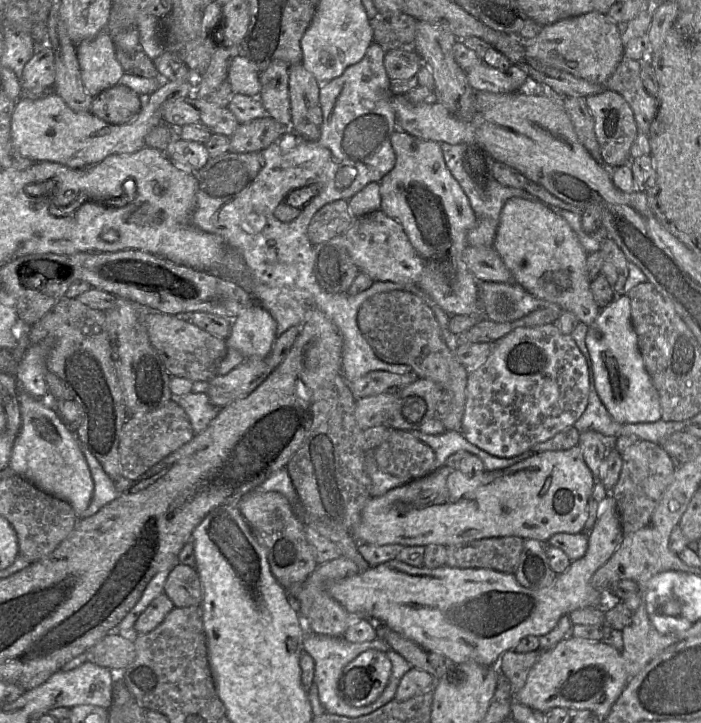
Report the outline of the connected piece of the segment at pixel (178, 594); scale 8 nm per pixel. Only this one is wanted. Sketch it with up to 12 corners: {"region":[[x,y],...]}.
{"region":[[178,563],[163,593],[174,607],[201,606],[198,572]]}

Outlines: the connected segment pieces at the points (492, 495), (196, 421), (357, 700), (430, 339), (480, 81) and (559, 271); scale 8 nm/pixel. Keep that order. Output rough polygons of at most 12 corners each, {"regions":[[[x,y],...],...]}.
{"regions":[[[579,445],[473,476],[443,465],[364,507],[357,542],[584,532]],[[208,381],[193,382],[190,393],[174,397],[195,435],[220,411],[209,399]],[[366,650],[348,663],[338,693],[366,706],[392,673],[388,655]],[[403,290],[365,300],[357,323],[379,359],[451,395],[461,431],[469,370],[433,312]],[[480,63],[466,72],[475,91],[515,92],[506,73]],[[510,198],[493,247],[513,282],[590,326],[601,308],[569,223]]]}

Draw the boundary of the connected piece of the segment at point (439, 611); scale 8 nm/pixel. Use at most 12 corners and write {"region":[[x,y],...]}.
{"region":[[608,494],[586,553],[541,589],[390,560],[334,581],[348,612],[457,665],[618,599],[591,585],[624,538]]}

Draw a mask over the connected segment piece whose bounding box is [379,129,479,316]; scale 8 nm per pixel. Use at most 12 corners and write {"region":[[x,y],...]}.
{"region":[[396,129],[379,210],[421,257],[417,286],[477,313],[477,216],[441,144]]}

